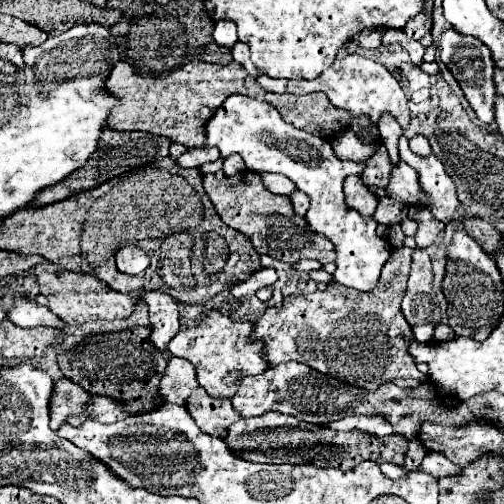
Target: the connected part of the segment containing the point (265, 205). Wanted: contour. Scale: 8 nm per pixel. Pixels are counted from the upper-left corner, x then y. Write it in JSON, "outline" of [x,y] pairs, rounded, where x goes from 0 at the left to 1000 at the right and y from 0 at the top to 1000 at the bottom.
{"outline":[[[486,339],[486,343],[470,343],[462,351],[438,355],[431,359],[427,351],[403,351],[403,371],[407,383],[415,387],[431,427],[438,431],[438,438],[450,450],[462,450],[478,462],[486,462],[502,490],[510,494],[510,502],[534,506],[542,514],[554,514],[562,522],[589,522],[597,514],[625,514],[633,522],[657,522],[665,518],[669,502],[661,482],[653,482],[653,474],[645,474],[641,466],[617,462],[613,458],[613,442],[597,438],[589,442],[589,435],[577,435],[585,427],[573,391],[558,391],[558,387],[542,387],[538,379],[530,379],[530,371],[518,363],[518,351],[502,339]]]}

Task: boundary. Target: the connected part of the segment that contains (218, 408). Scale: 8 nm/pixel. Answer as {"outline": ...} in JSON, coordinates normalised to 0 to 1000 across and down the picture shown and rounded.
{"outline":[[[391,768],[379,780],[379,788],[371,792],[371,815],[399,855],[407,855],[411,863],[431,863],[438,871],[446,871],[450,843],[474,831],[454,792],[423,792],[403,768]]]}

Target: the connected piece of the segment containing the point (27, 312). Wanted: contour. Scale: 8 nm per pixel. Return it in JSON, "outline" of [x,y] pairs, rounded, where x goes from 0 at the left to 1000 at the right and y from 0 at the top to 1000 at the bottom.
{"outline":[[[50,589],[50,593],[34,593],[26,597],[26,613],[14,625],[18,633],[26,633],[30,645],[38,649],[125,649],[129,641],[105,625],[93,609],[77,605],[65,589]]]}

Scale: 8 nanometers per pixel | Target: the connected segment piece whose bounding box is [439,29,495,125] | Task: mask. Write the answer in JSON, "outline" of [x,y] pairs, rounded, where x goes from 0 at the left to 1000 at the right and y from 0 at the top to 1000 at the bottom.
{"outline":[[[891,58],[891,62],[883,62],[875,69],[871,97],[875,97],[875,121],[887,129],[887,137],[899,145],[899,153],[915,169],[915,177],[923,185],[923,196],[938,212],[950,240],[962,244],[962,248],[974,248],[982,240],[978,236],[978,204],[982,204],[978,141],[982,141],[982,125],[978,125],[974,109],[970,109],[970,97],[958,85],[950,85],[950,77],[911,69],[899,58]]]}

